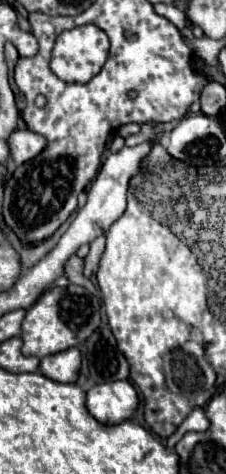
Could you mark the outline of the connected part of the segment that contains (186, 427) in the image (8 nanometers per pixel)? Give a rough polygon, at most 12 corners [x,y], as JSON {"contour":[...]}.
{"contour":[[194,408],[168,438],[174,446],[186,432],[204,432],[208,422],[202,408]]}

